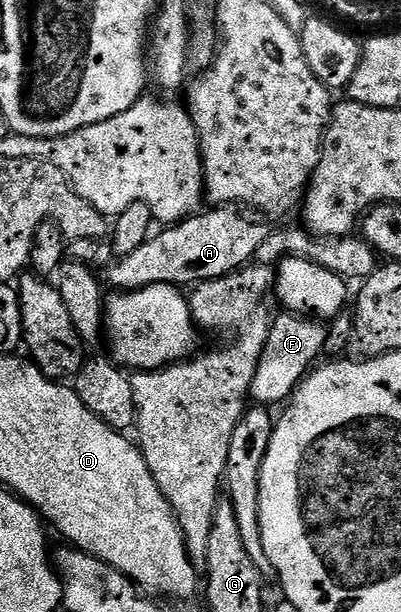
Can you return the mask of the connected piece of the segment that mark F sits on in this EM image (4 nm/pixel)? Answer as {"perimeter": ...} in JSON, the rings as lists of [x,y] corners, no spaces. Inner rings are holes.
{"perimeter":[[[281,313],[271,320],[268,329],[268,340],[264,346],[262,357],[258,361],[258,373],[254,373],[254,381],[250,392],[251,398],[260,405],[283,404],[296,394],[304,376],[313,370],[316,358],[326,351],[328,332],[323,322],[303,314]]]}

